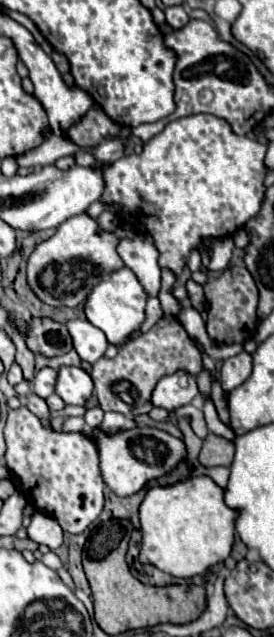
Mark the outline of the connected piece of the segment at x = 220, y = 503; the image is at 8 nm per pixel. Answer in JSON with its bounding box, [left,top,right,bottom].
[138,475,238,579]

